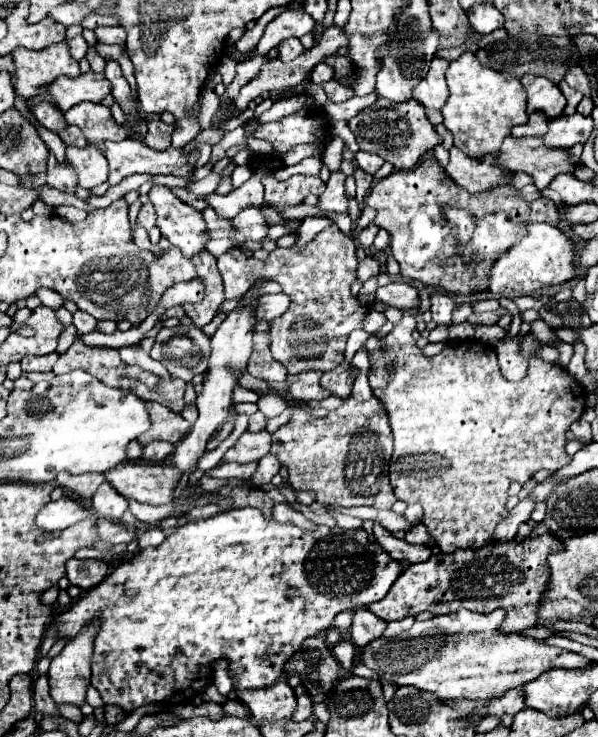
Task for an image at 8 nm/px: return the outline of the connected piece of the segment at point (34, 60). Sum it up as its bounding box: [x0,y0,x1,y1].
[10,42,80,98]

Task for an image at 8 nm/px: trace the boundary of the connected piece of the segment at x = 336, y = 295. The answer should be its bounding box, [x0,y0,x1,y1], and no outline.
[218,224,366,374]

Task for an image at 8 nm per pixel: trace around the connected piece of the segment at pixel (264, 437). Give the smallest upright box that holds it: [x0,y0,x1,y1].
[222,430,270,464]

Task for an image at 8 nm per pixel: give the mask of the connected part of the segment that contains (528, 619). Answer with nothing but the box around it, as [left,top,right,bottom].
[368,524,560,632]

